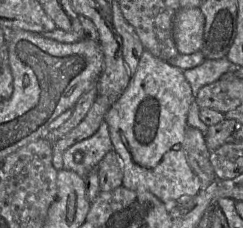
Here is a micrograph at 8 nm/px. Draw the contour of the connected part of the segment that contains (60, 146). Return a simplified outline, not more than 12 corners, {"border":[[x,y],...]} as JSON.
{"border":[[97,97],[86,117],[53,143],[52,164],[66,149],[97,132],[113,104]]}

